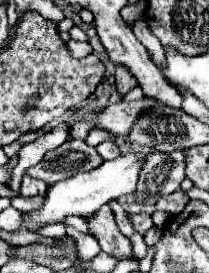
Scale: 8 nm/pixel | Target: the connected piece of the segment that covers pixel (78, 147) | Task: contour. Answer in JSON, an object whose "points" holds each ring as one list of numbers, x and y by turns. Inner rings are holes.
{"points":[[83,140,65,142,59,148,45,154,45,158,27,170,31,178,39,178,49,186,57,184,57,180,67,180,75,176,79,170,93,170,103,162,93,146,87,146]]}

